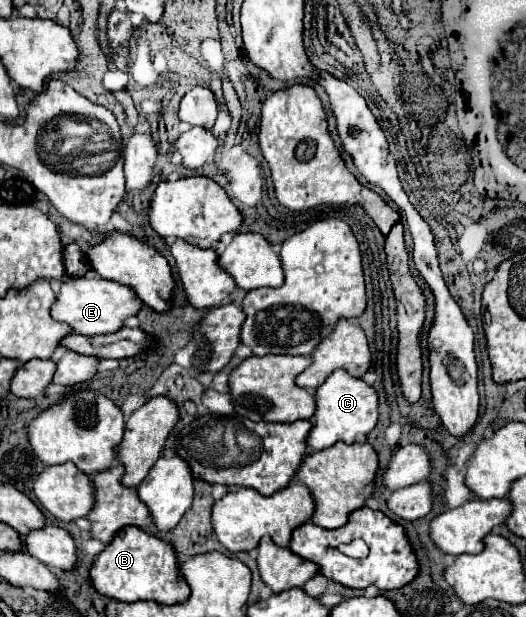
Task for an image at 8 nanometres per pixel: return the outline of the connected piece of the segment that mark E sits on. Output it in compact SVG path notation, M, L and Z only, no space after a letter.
M88 271L84 273L84 277L72 277L62 283L60 293L56 295L56 301L50 309L50 315L60 323L70 325L74 333L106 335L106 333L118 331L122 327L122 321L130 315L136 315L140 307L142 307L142 301L136 299L130 287L110 279L102 279L98 277L98 273Z

